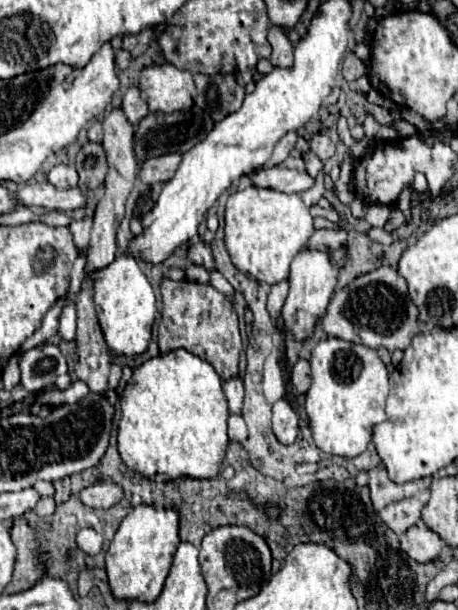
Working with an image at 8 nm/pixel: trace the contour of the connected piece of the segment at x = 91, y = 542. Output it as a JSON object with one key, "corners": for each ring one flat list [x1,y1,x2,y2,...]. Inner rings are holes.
{"corners":[[81,529,77,531,75,539,79,548,83,549,85,553,89,555,95,555,101,551,101,545,103,545,103,537,97,535,93,529]]}

